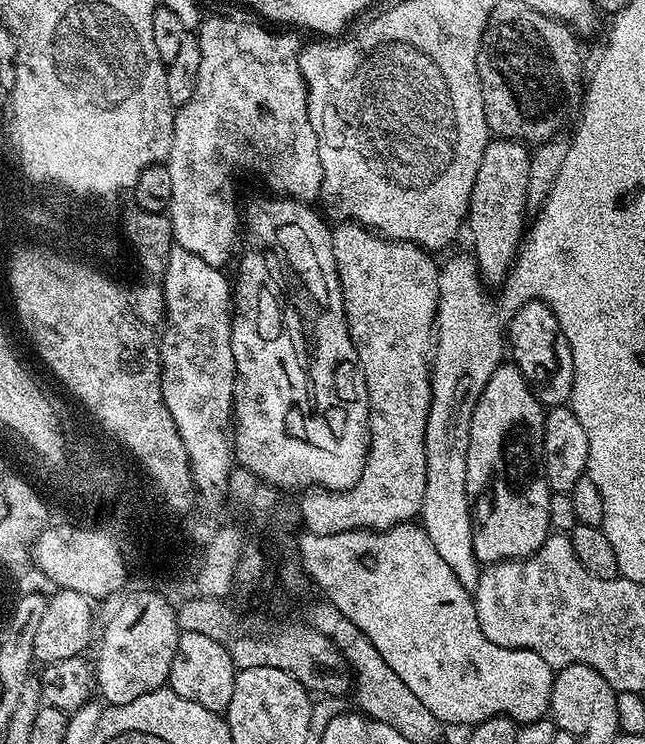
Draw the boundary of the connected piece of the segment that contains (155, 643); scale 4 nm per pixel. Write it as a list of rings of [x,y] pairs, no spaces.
[[[143,590],[126,597],[116,613],[105,624],[103,621],[98,636],[100,649],[94,659],[94,688],[99,699],[108,706],[125,704],[165,687],[180,633],[177,609],[162,594]]]

